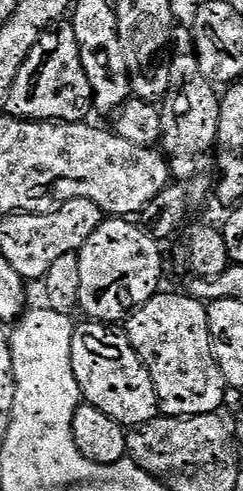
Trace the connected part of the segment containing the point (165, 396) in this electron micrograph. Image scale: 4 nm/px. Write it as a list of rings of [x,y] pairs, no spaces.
[[[159,292],[137,307],[125,323],[125,333],[152,376],[158,409],[167,418],[191,418],[194,414],[221,411],[224,379],[210,344],[206,311],[207,307],[189,293]]]

